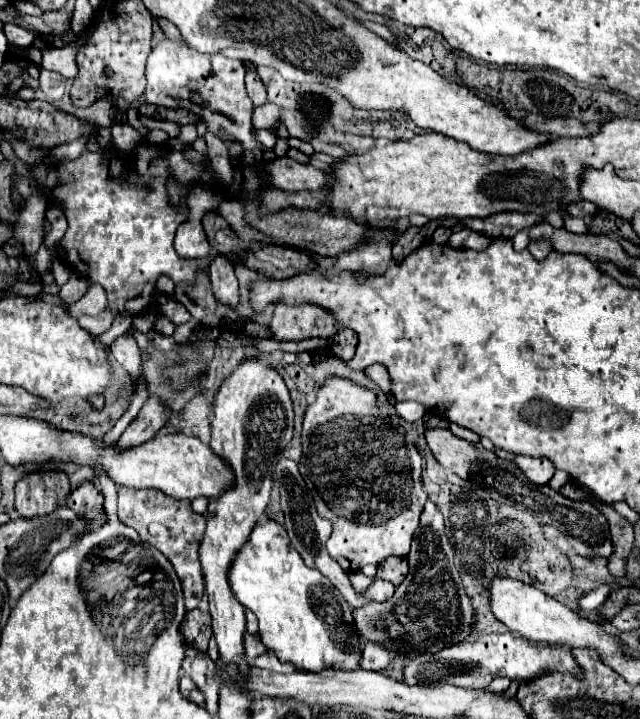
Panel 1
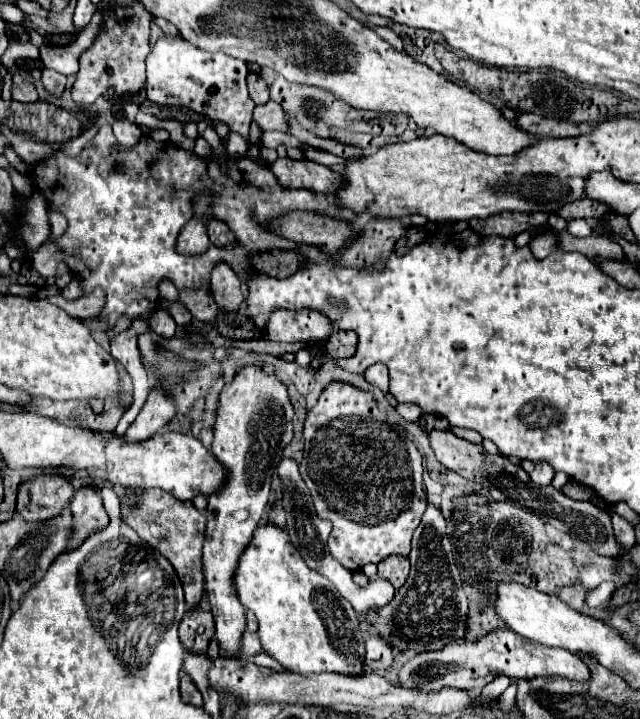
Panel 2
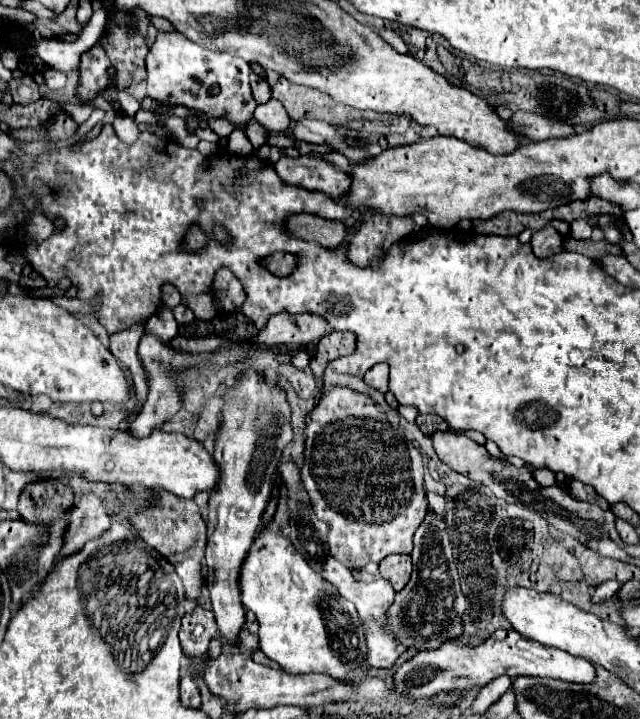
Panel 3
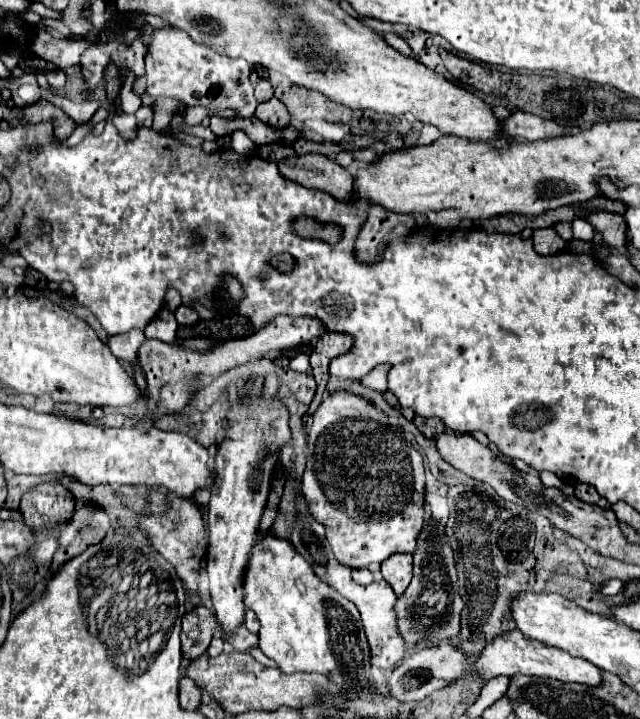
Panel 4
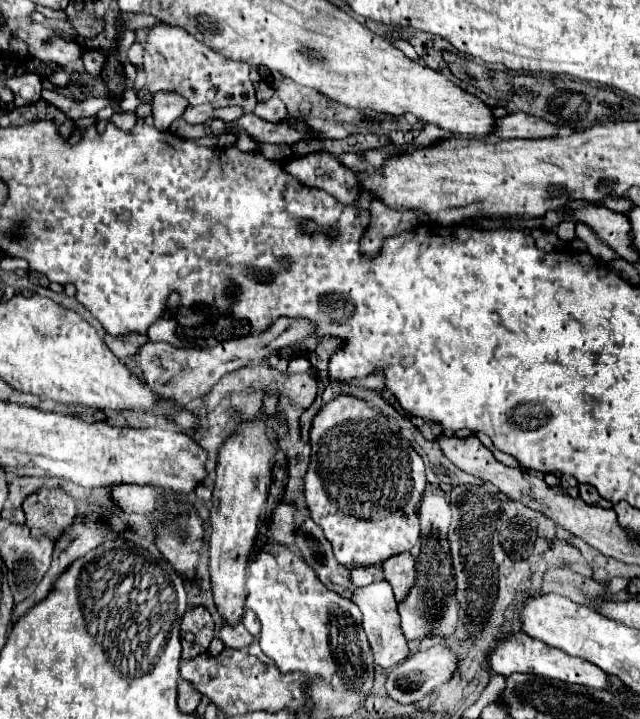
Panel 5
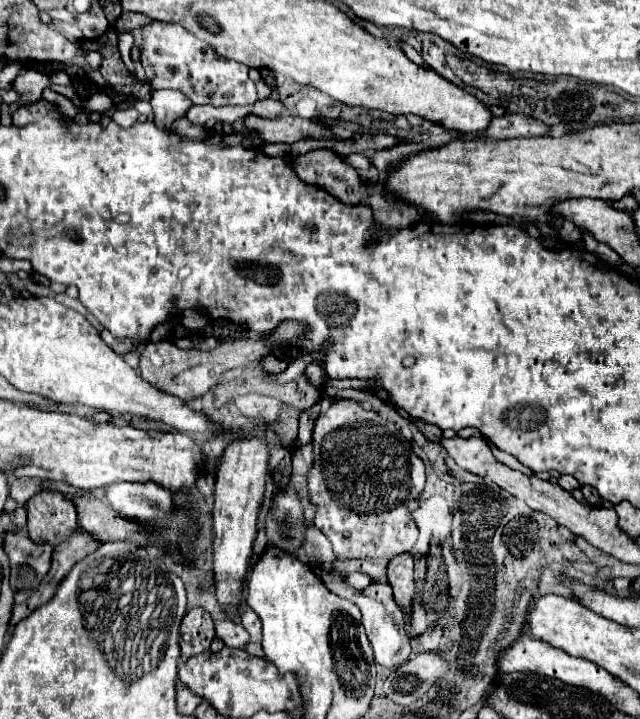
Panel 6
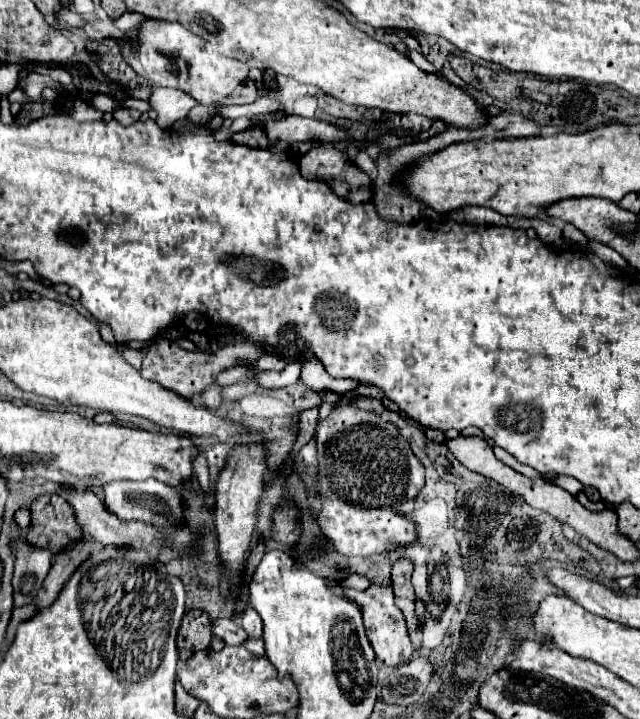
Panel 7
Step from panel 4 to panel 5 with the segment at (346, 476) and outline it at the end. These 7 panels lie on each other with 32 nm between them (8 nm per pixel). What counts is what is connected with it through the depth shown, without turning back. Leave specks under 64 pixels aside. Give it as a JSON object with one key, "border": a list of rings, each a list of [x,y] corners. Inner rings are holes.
{"border":[[[340,394],[334,396],[330,402],[326,402],[320,412],[314,416],[312,426],[310,426],[310,464],[308,464],[308,472],[304,476],[304,496],[306,496],[306,504],[308,510],[314,518],[316,524],[320,524],[324,528],[324,534],[328,538],[328,542],[334,548],[334,556],[340,564],[360,564],[360,566],[368,566],[368,564],[380,564],[384,560],[388,560],[394,554],[402,554],[402,552],[412,552],[414,544],[418,542],[420,536],[420,500],[422,500],[422,492],[426,486],[426,476],[424,476],[424,462],[422,456],[412,448],[412,444],[402,436],[398,426],[392,426],[388,422],[388,418],[380,412],[370,408],[364,400],[348,396],[348,394]]]}

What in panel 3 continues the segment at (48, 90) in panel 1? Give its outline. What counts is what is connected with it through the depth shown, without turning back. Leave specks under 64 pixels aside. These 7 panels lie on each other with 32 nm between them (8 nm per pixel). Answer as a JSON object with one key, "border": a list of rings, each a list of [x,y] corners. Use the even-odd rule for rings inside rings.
{"border":[[[46,70],[46,72],[44,72],[44,84],[46,84],[50,90],[58,92],[58,90],[64,88],[66,76],[64,76],[62,72],[58,72],[58,70]]]}

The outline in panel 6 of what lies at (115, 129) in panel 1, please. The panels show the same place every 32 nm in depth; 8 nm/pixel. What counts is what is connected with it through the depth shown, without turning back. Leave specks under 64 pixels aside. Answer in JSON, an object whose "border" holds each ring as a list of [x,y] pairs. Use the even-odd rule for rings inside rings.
{"border":[[[132,108],[132,110],[116,110],[114,112],[114,116],[112,116],[112,120],[118,124],[118,126],[122,126],[122,128],[130,128],[130,126],[134,126],[134,122],[138,120],[138,112]]]}

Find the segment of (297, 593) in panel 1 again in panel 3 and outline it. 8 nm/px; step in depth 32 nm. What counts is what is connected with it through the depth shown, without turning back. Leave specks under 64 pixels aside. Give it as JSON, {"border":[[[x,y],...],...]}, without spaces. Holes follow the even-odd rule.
{"border":[[[260,526],[250,546],[238,576],[240,596],[244,608],[252,610],[258,618],[260,630],[260,648],[262,652],[276,660],[284,672],[288,674],[310,674],[310,672],[324,672],[336,678],[346,680],[360,680],[368,676],[368,662],[366,662],[366,640],[364,640],[364,626],[352,602],[344,600],[328,580],[324,580],[318,572],[308,568],[304,556],[296,552],[292,542],[278,530],[270,526]]]}

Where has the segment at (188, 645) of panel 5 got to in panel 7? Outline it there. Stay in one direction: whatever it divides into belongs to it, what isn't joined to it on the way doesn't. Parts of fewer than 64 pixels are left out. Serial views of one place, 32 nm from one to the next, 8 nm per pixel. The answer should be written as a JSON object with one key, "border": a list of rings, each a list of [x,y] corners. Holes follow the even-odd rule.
{"border":[[[188,610],[178,630],[178,652],[180,660],[188,660],[192,654],[210,648],[212,620],[204,610]]]}

